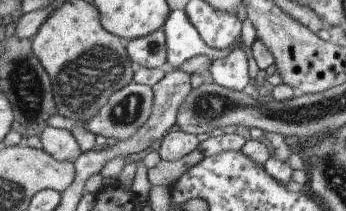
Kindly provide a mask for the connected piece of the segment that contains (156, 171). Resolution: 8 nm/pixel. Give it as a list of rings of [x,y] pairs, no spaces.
[[[197,145],[195,150],[185,154],[179,160],[160,160],[157,166],[147,168],[146,170],[149,183],[153,186],[169,187],[183,172],[187,172],[193,164],[197,164],[202,158],[203,154],[201,154],[199,145]]]

